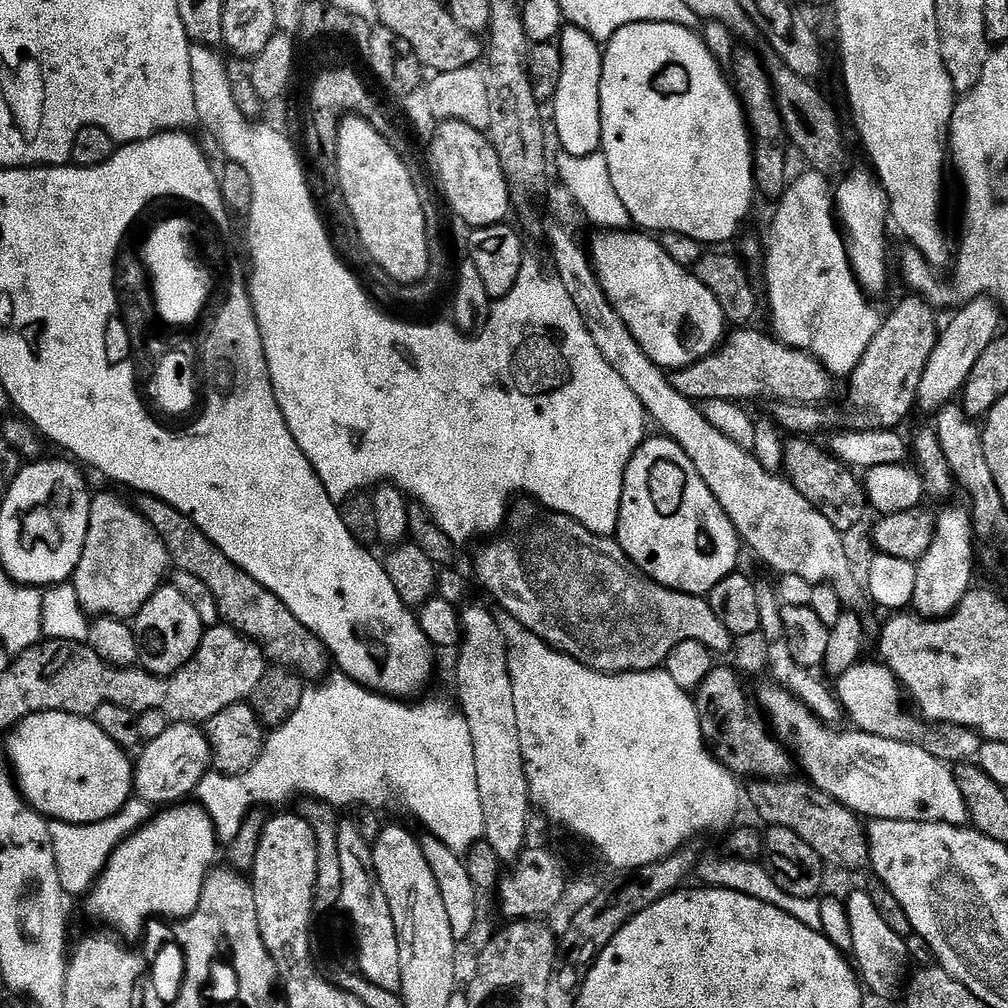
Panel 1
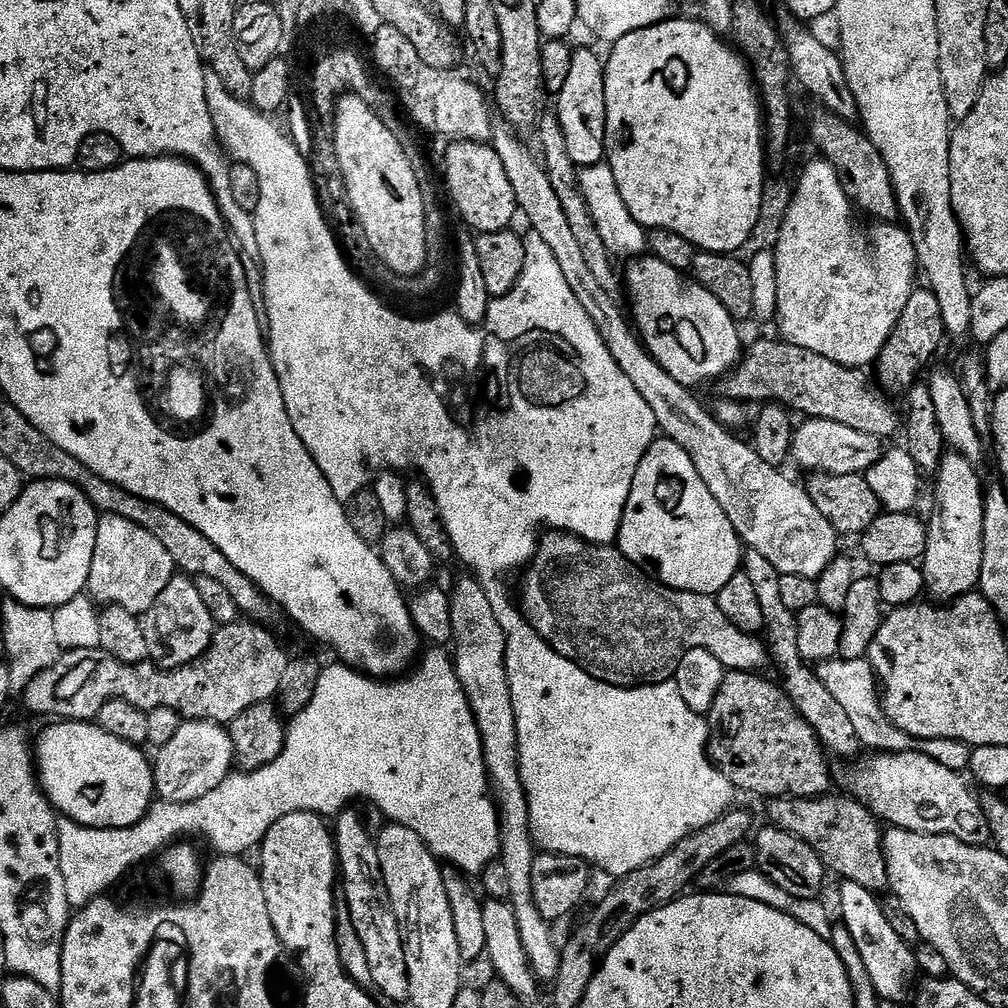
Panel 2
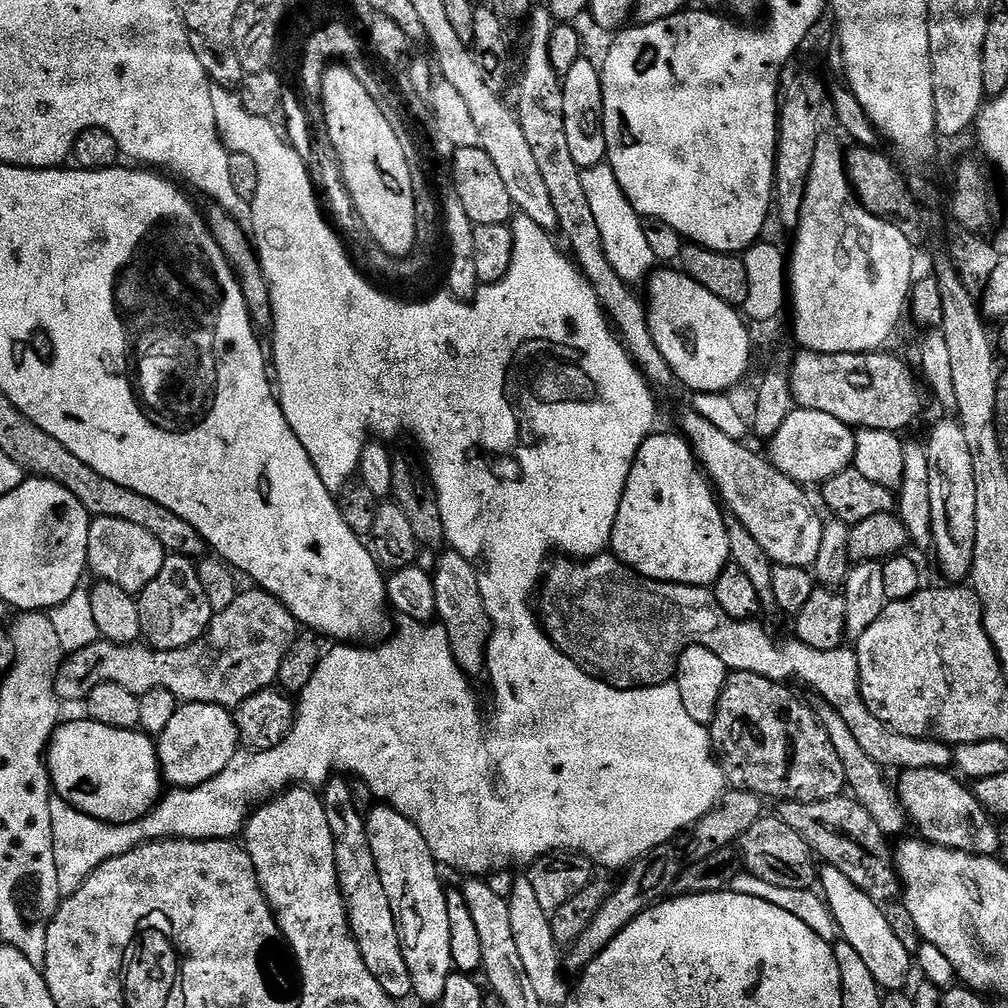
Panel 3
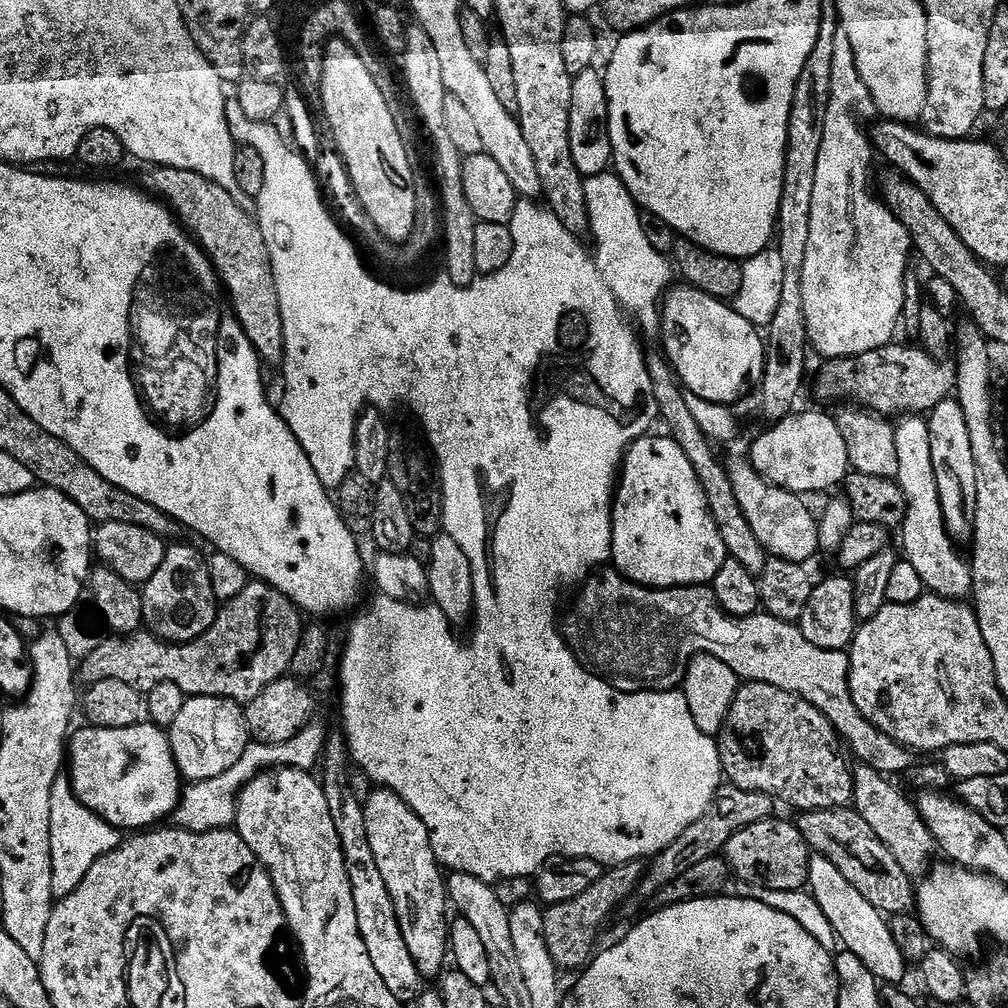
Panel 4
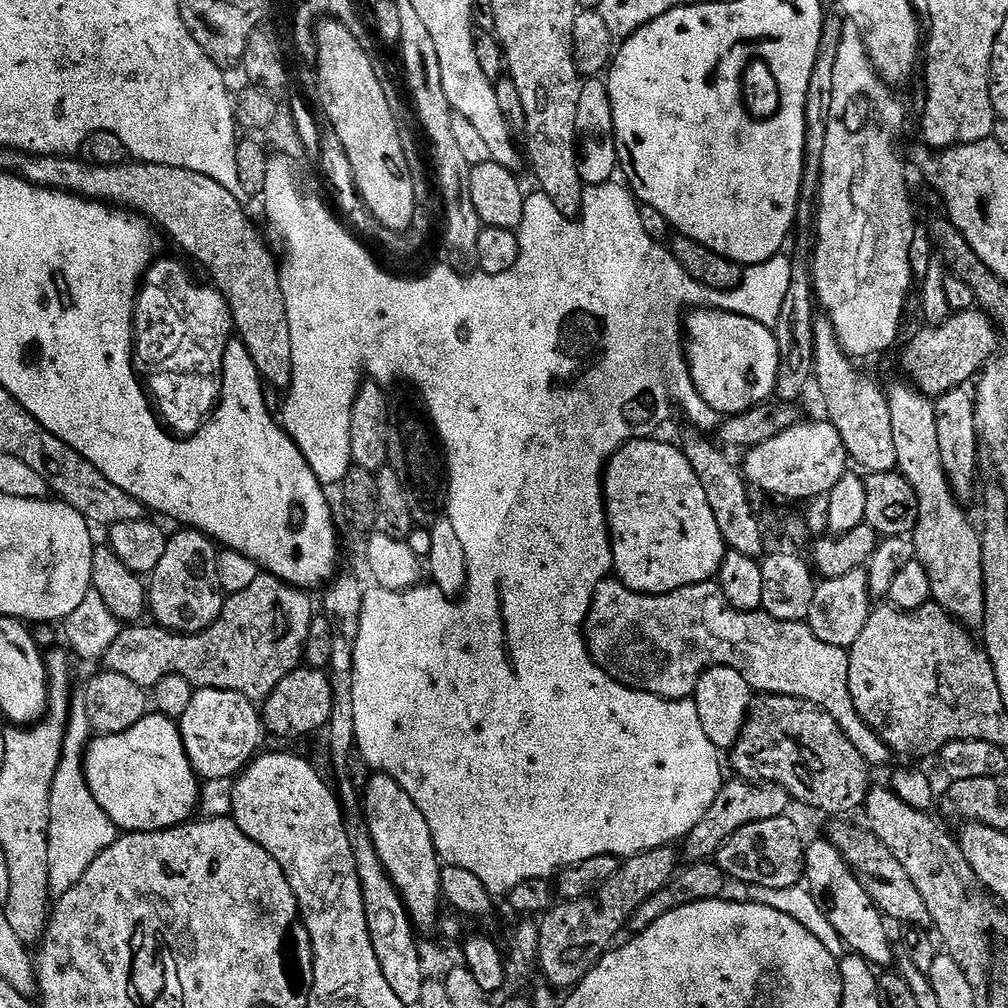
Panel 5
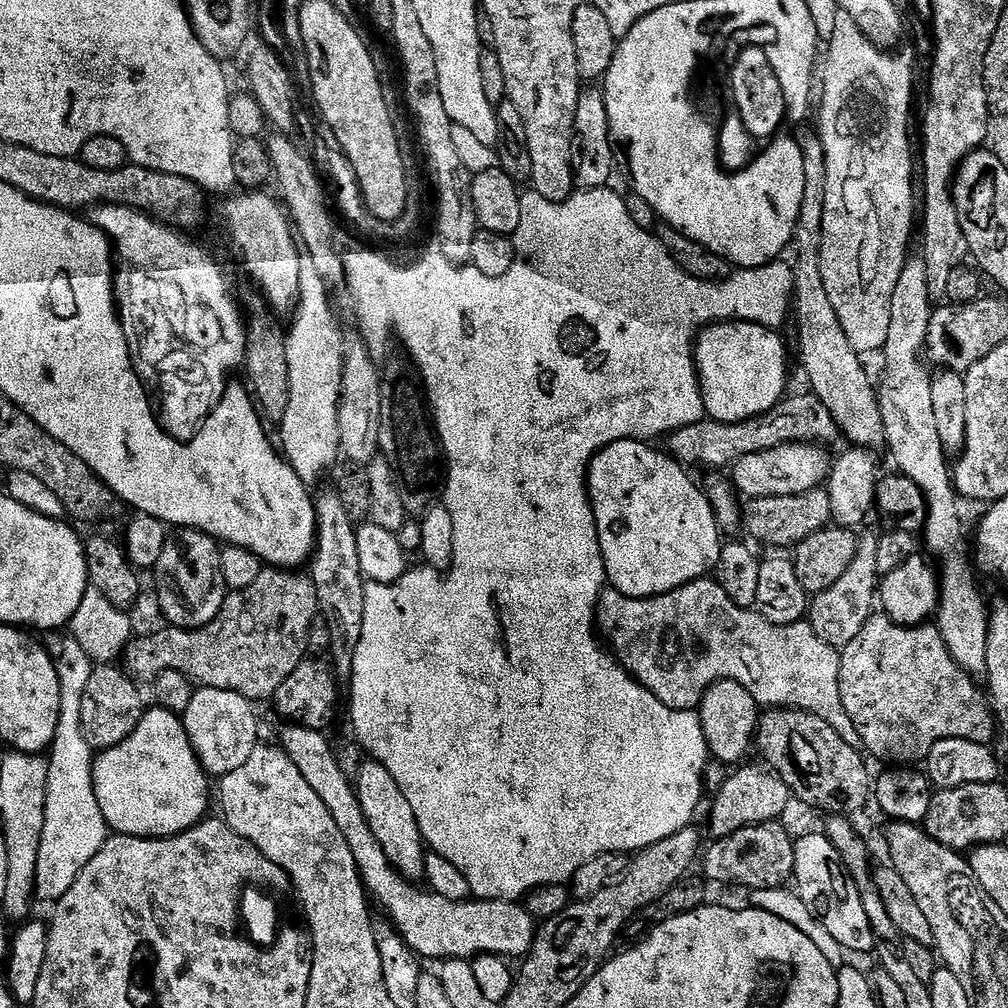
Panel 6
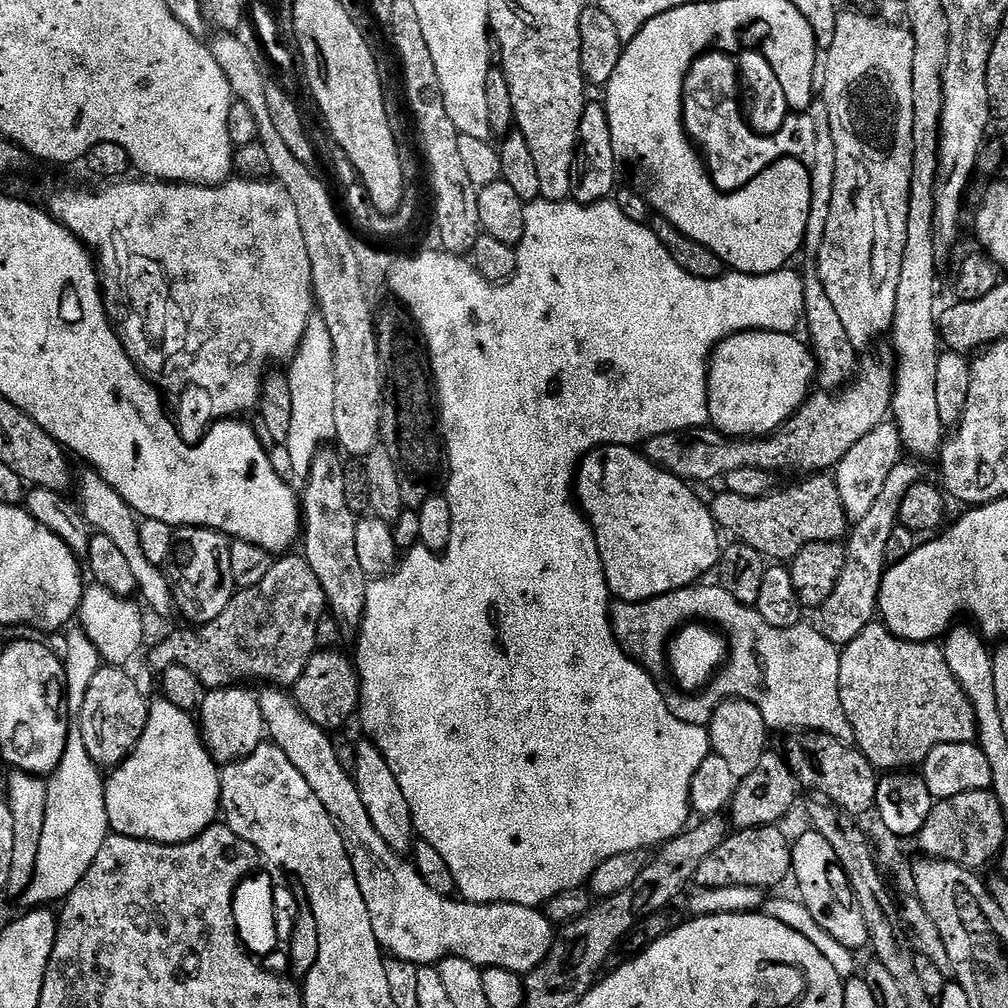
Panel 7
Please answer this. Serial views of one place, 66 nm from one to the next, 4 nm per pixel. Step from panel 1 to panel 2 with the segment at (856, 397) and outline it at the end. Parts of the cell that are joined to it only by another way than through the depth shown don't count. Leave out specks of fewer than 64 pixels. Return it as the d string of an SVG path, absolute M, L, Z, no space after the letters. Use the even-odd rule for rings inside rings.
M927 286L913 288L906 307L902 309L902 318L898 318L890 338L880 351L880 359L874 365L879 387L889 394L907 393L908 389L917 383L919 376L916 375L923 370L924 364L931 362L932 355L939 350L943 340L946 340L946 333L942 322L942 306L938 306L938 298Z

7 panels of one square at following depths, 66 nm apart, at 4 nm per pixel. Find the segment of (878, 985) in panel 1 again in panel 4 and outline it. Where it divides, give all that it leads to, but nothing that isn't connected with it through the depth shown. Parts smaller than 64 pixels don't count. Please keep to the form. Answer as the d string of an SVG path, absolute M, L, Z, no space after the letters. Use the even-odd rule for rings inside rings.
M813 855L809 859L807 887L835 930L837 941L847 951L862 958L866 970L870 970L870 974L874 974L881 985L903 985L908 964L904 961L904 952L900 949L891 926L887 924L889 921L885 913L870 906L870 902L866 902L866 898L862 898L862 894L858 894L858 890L854 890L850 882L846 882L846 874L842 874L842 870L838 870L838 866L834 866L834 862L830 862L825 856Z

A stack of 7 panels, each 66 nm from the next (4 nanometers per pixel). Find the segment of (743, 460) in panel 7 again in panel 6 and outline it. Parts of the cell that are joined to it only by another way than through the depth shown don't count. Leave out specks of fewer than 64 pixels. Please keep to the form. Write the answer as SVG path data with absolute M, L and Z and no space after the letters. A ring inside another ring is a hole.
M803 390L797 396L785 395L783 400L764 412L742 422L718 422L711 418L705 418L694 422L685 428L677 428L674 432L667 433L666 451L673 460L679 460L685 466L702 464L712 466L714 470L724 470L732 466L744 455L754 452L770 450L772 447L790 444L792 442L815 442L822 446L828 446L835 436L841 435L840 427L834 422L830 410L822 404L818 397L811 391Z

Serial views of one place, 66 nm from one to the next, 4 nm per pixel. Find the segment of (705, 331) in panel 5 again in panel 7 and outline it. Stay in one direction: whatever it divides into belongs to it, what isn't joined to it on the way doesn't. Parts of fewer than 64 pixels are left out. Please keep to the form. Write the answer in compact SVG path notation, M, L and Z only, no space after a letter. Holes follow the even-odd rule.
M749 330L726 336L713 347L708 361L711 427L733 438L763 438L799 410L818 369L811 347L798 337L790 332Z

